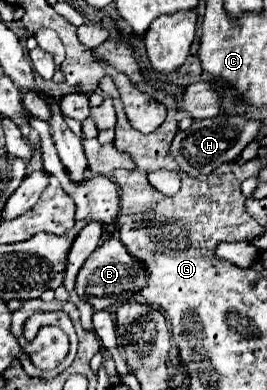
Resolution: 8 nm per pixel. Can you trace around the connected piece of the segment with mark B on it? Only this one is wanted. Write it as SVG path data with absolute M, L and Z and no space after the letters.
M107 234L103 244L87 258L77 276L77 292L83 300L87 300L95 310L105 310L113 306L121 306L139 294L141 286L145 286L147 272L143 270L143 262L133 254L127 254L127 246L121 242L119 234Z

